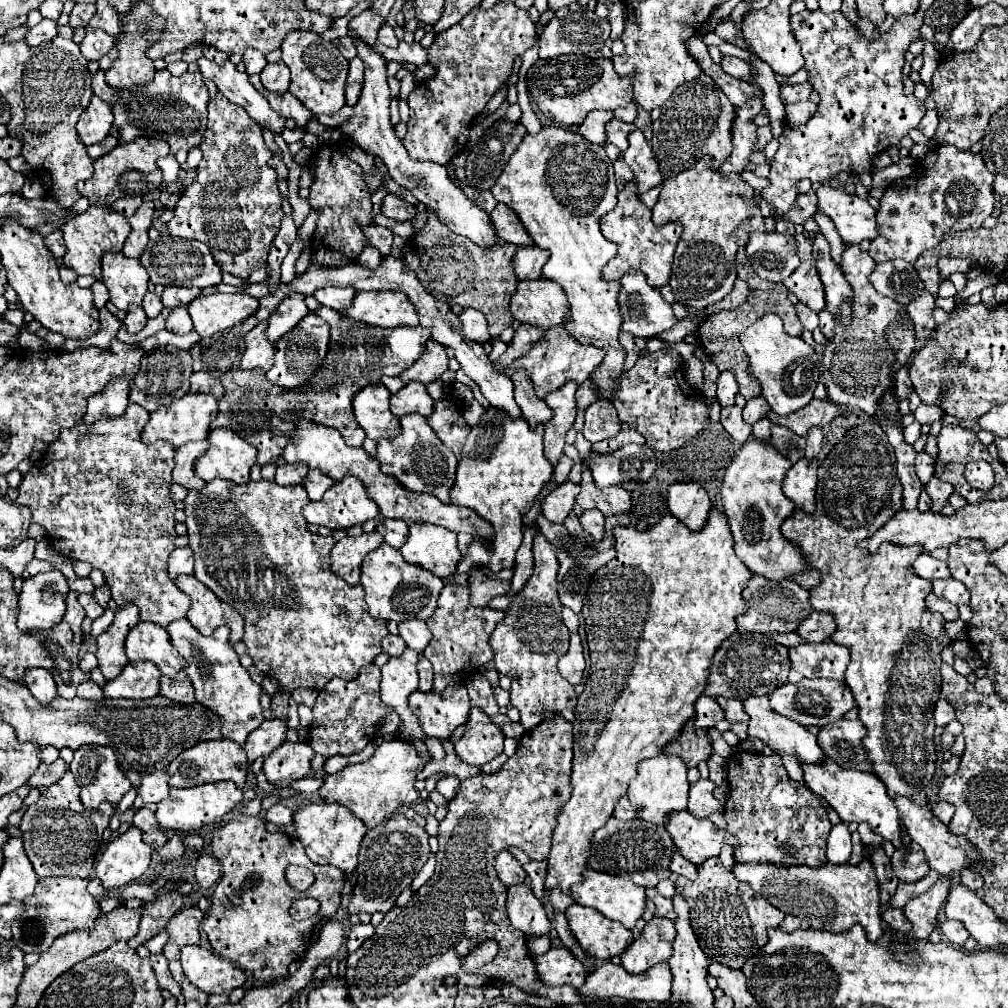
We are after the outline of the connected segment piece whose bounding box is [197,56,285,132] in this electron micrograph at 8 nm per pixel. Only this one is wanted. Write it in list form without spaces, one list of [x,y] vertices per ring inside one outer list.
[[[201,56],[197,60],[199,70],[205,80],[215,82],[219,92],[229,98],[233,104],[239,104],[247,110],[247,114],[259,124],[273,132],[281,132],[285,128],[285,118],[279,116],[269,108],[269,102],[265,96],[261,96],[249,82],[247,72],[239,72],[233,62],[215,64],[213,60],[207,60]]]

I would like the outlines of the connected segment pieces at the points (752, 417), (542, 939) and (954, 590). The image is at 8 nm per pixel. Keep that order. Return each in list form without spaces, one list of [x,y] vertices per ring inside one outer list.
[[[755,396],[755,398],[751,398],[751,400],[747,402],[747,406],[743,408],[743,420],[745,420],[747,424],[755,424],[755,422],[763,420],[763,418],[767,416],[767,412],[769,412],[767,400],[765,400],[763,396]]]
[[[528,936],[528,940],[527,940],[527,948],[529,949],[530,953],[531,953],[531,949],[532,952],[536,953],[536,954],[544,954],[545,952],[547,952],[550,948],[551,948],[551,939],[549,938],[549,936],[534,936],[534,942],[532,940],[532,944],[531,944],[531,936]]]
[[[949,578],[949,580],[933,580],[933,592],[937,596],[943,596],[945,600],[949,600],[955,606],[969,604],[969,598],[971,598],[969,588],[963,582],[953,580],[953,578]]]

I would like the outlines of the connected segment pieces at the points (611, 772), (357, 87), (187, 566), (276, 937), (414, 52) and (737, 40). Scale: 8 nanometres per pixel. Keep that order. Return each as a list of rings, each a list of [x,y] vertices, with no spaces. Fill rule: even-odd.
[[[711,508],[707,524],[699,532],[691,532],[681,520],[675,520],[675,516],[667,514],[657,524],[653,524],[649,530],[635,530],[631,526],[627,528],[615,528],[615,550],[617,556],[605,564],[603,570],[599,570],[589,586],[587,598],[583,602],[583,616],[585,616],[585,630],[587,630],[587,644],[589,644],[589,656],[591,656],[591,668],[585,682],[583,694],[577,698],[575,706],[575,722],[573,722],[573,774],[571,774],[571,798],[561,806],[557,816],[557,826],[553,830],[553,846],[551,854],[547,858],[547,876],[545,876],[545,890],[561,888],[563,892],[571,894],[571,886],[579,884],[583,880],[583,870],[587,868],[587,848],[591,848],[591,836],[595,830],[603,828],[607,820],[613,816],[615,804],[627,794],[627,784],[637,776],[637,764],[643,758],[653,758],[663,752],[663,746],[671,742],[683,724],[695,716],[695,700],[699,694],[703,694],[703,688],[707,684],[707,672],[711,672],[711,660],[715,652],[721,648],[723,640],[729,638],[729,634],[735,632],[735,618],[747,610],[741,592],[747,588],[751,580],[751,570],[737,558],[733,552],[733,536],[729,530],[729,524],[725,520],[725,514],[717,508]]]
[[[359,58],[349,60],[351,68],[349,68],[349,78],[347,78],[347,86],[345,86],[345,98],[347,98],[347,106],[355,106],[359,100],[359,92],[363,90],[363,62]]]
[[[189,546],[175,548],[169,556],[169,576],[175,580],[181,574],[193,574],[193,552]]]
[[[239,814],[233,820],[229,820],[225,826],[221,826],[213,834],[211,852],[221,862],[221,880],[215,886],[215,892],[211,898],[211,908],[207,910],[205,920],[203,920],[203,930],[211,942],[211,948],[221,958],[237,964],[245,974],[253,976],[253,980],[257,980],[257,982],[267,984],[267,982],[275,982],[275,980],[287,976],[287,966],[291,962],[299,960],[305,954],[305,950],[309,948],[315,924],[321,918],[333,916],[339,910],[339,896],[341,896],[341,890],[345,884],[345,872],[335,866],[329,866],[329,864],[327,866],[313,864],[307,858],[305,848],[299,838],[287,836],[283,832],[267,832],[265,820],[261,816],[249,816],[249,814]],[[291,864],[303,864],[305,868],[309,868],[313,872],[315,882],[305,892],[297,892],[289,886],[289,882],[285,878],[285,870]],[[297,898],[319,900],[319,904],[321,904],[319,912],[301,922],[293,920],[289,914],[289,908],[291,908],[293,900],[297,900]]]
[[[401,42],[399,48],[385,48],[383,44],[375,44],[375,48],[385,56],[385,60],[399,60],[399,62],[411,62],[411,64],[427,64],[427,48],[423,48],[419,42]]]
[[[723,18],[717,26],[715,26],[715,34],[719,34],[723,40],[737,44],[739,48],[749,48],[749,44],[743,40],[741,32],[735,28],[735,22],[731,18]]]

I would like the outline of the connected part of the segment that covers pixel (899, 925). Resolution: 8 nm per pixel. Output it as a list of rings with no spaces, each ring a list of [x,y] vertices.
[[[883,908],[881,918],[885,920],[885,924],[889,928],[895,928],[895,930],[901,930],[901,932],[909,932],[911,930],[911,924],[907,922],[907,918],[903,914],[903,908]]]

